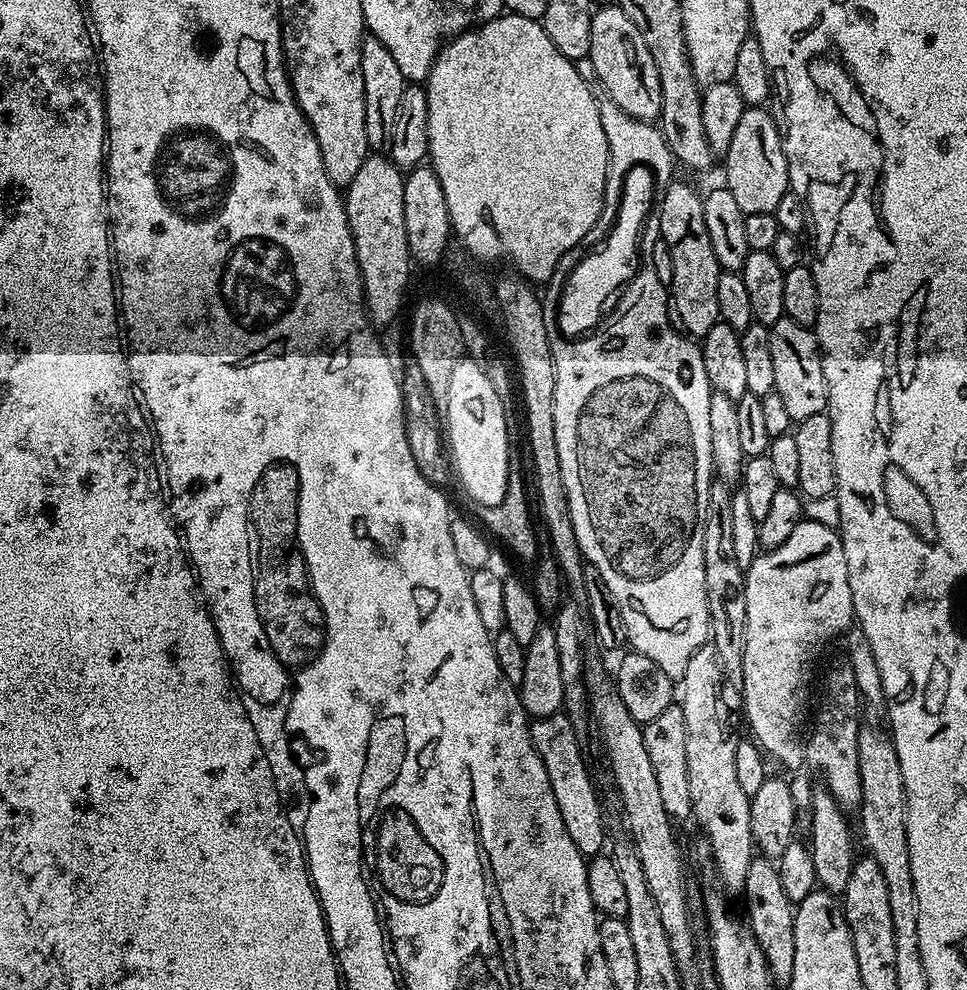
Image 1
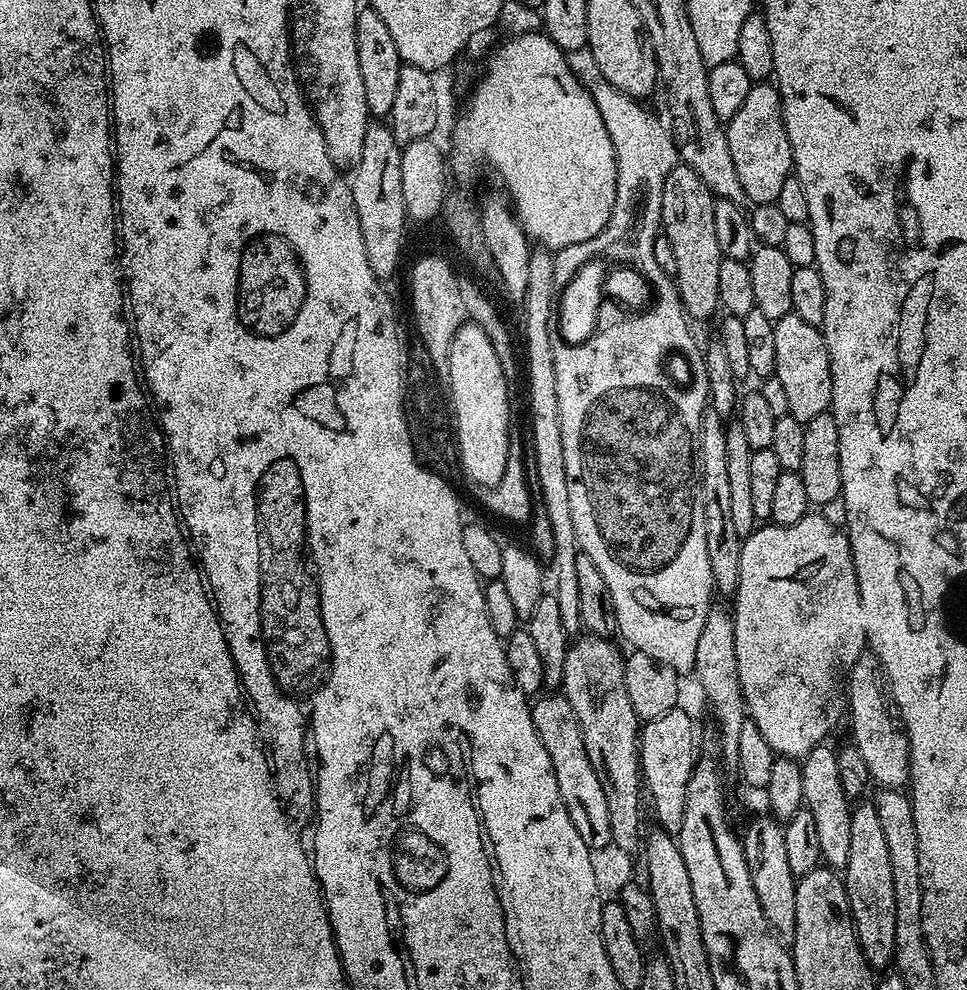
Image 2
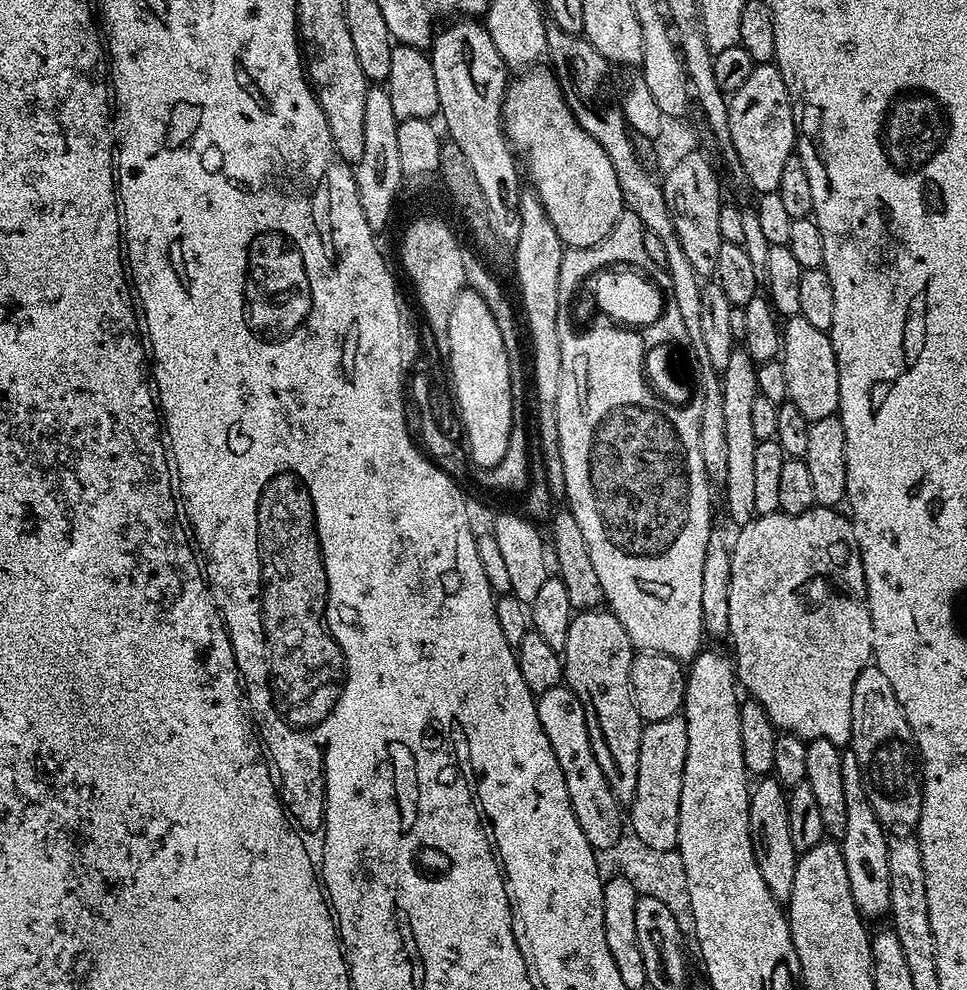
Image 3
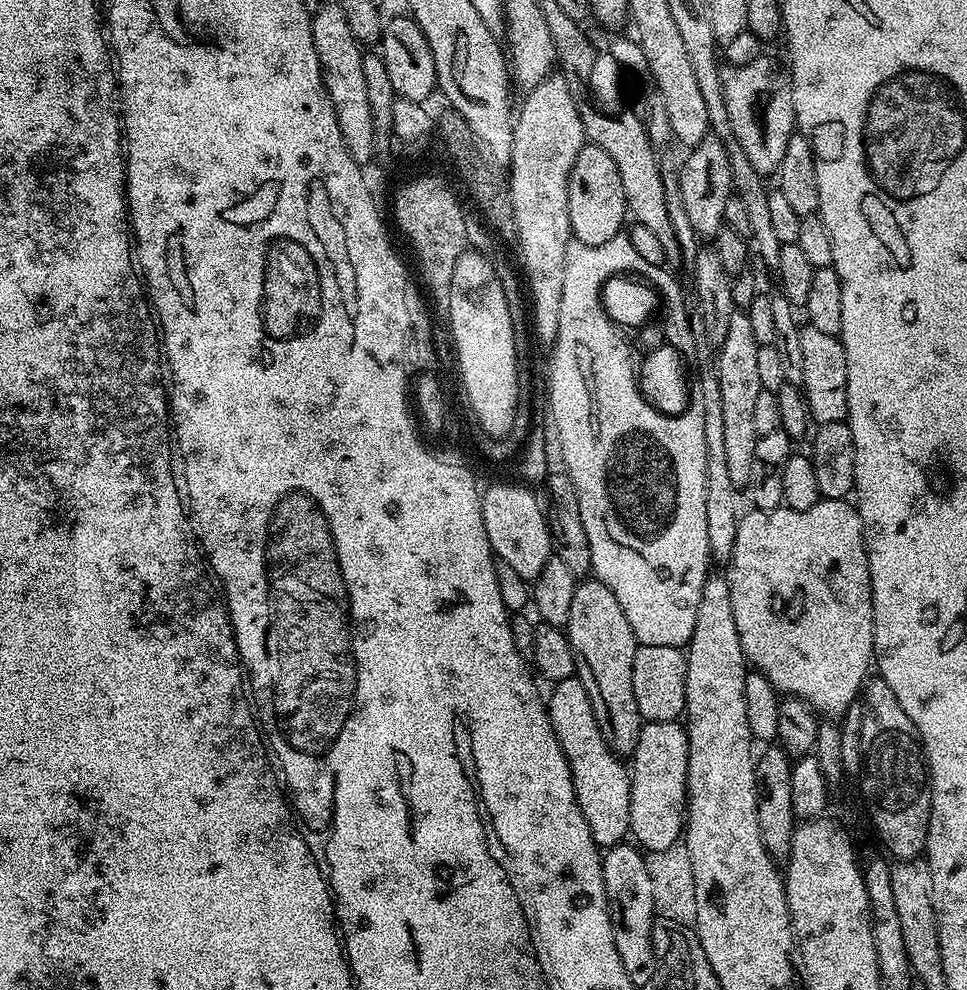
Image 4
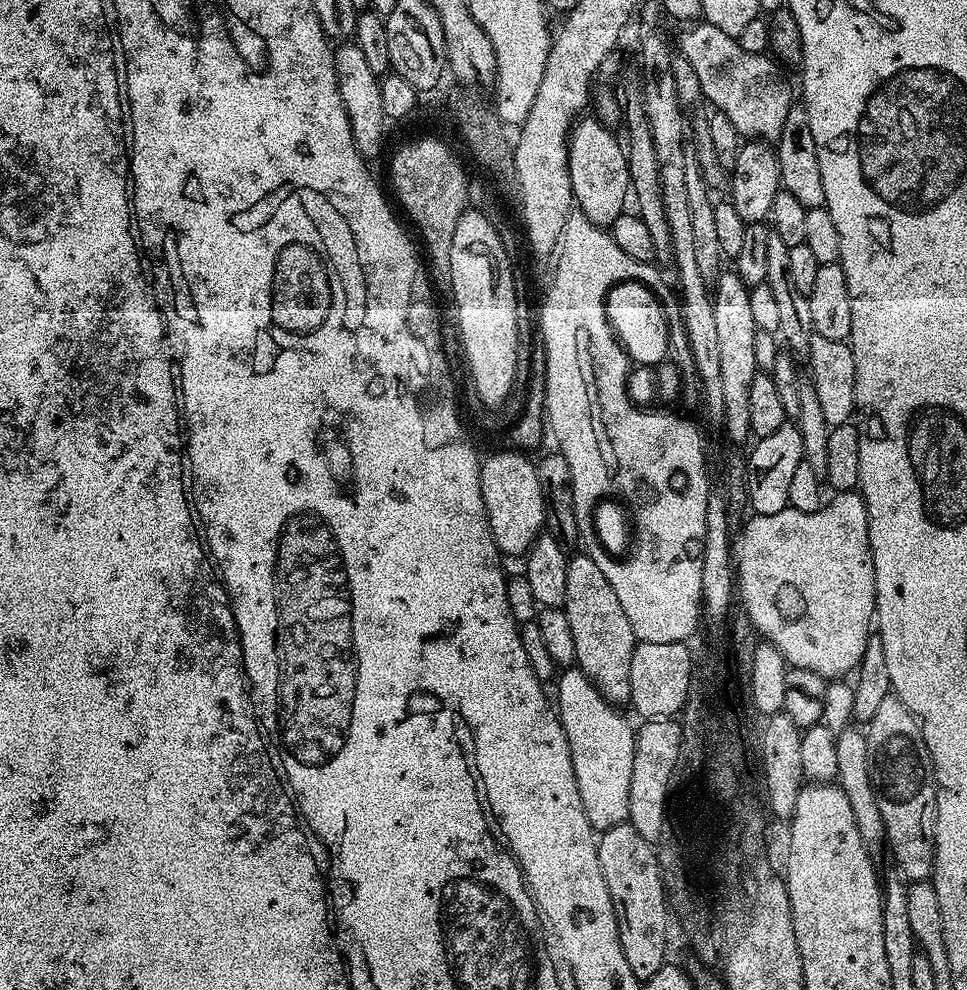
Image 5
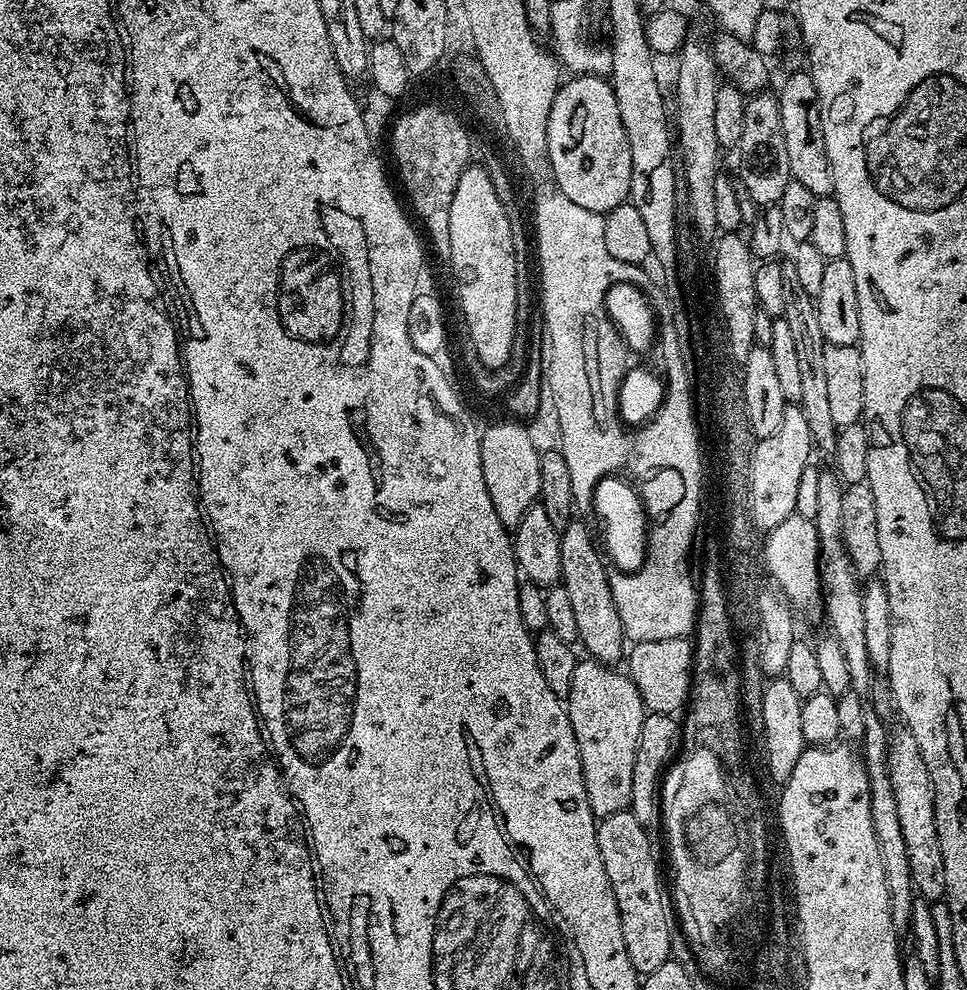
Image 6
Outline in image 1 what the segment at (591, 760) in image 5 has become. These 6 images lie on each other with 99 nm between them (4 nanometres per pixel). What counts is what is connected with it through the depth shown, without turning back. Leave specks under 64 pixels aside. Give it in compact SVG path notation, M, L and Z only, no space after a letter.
M561 710L555 712L554 714L550 714L549 716L541 716L533 719L530 724L530 738L532 739L534 750L538 750L538 758L542 758L542 766L546 766L546 775L550 777L550 786L554 790L555 800L558 801L558 811L562 814L562 822L566 822L566 834L570 834L570 839L574 841L574 846L578 846L578 850L584 855L585 858L601 855L606 848L606 840L604 844L604 812L600 809L600 796L596 793L596 784L592 781L591 774L588 773L588 764L584 761L584 752L580 749L581 737L574 730L574 726L570 722L570 718Z

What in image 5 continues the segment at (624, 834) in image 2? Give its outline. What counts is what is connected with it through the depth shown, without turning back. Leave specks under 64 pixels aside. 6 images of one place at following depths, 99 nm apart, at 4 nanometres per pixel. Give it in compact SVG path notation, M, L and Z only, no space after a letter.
M587 554L569 555L566 566L566 598L564 613L570 618L574 633L576 664L587 674L590 682L613 706L624 706L632 699L630 694L630 658L637 646L636 635L618 602L618 594L606 582L606 574L598 570L598 562Z

